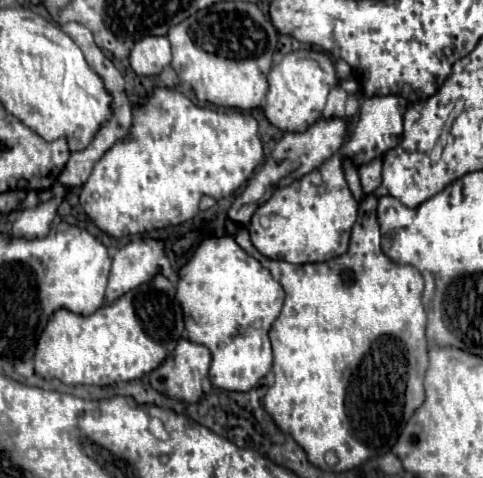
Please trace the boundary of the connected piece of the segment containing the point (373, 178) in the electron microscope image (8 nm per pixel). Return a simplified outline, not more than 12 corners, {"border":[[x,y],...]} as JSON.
{"border":[[380,158],[358,166],[364,194],[380,186]]}

